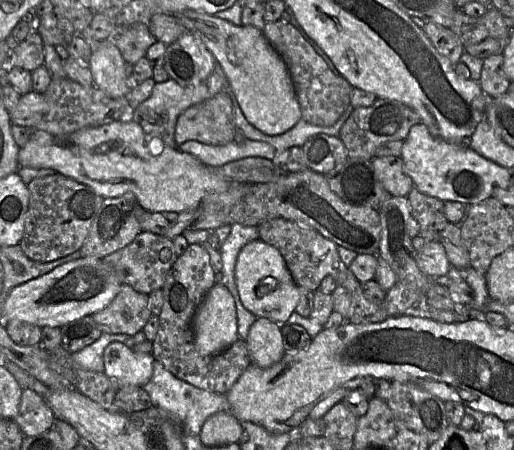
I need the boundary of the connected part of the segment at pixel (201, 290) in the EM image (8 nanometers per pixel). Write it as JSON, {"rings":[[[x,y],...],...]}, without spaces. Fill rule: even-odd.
{"rings":[[[191,244],[169,270],[162,287],[163,306],[158,316],[158,331],[152,355],[177,378],[203,390],[226,395],[251,364],[245,340],[238,339],[223,352],[204,356],[195,345],[193,320],[195,312],[215,284],[207,250],[202,244]]]}

